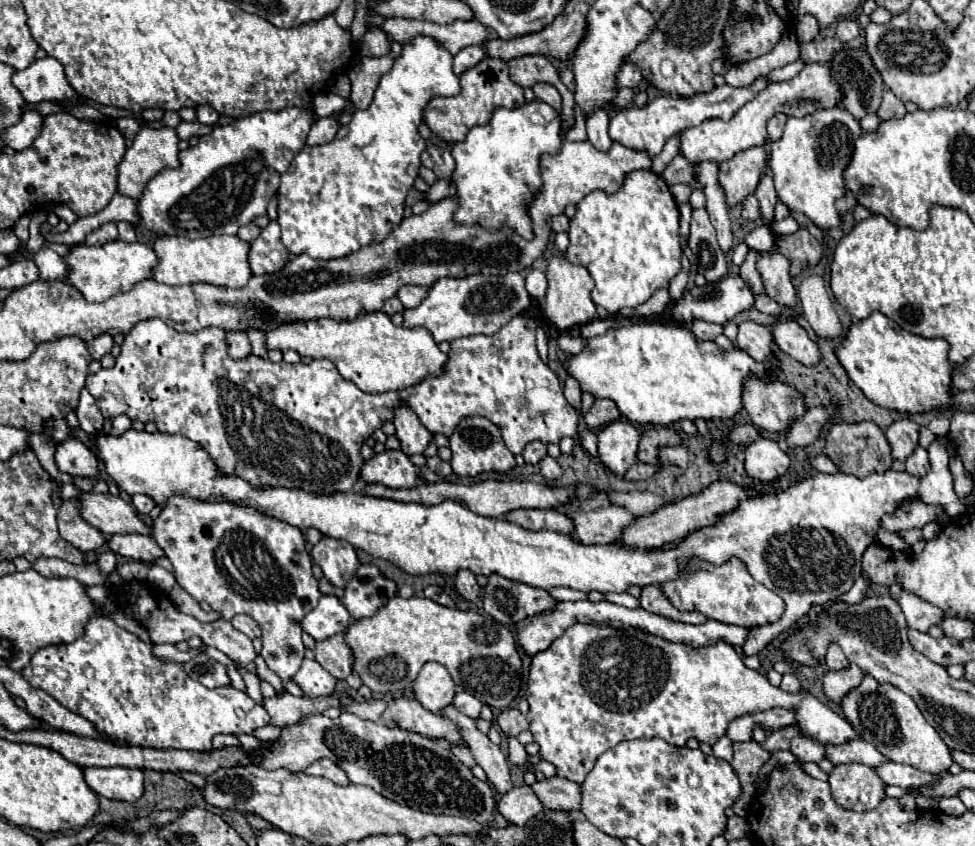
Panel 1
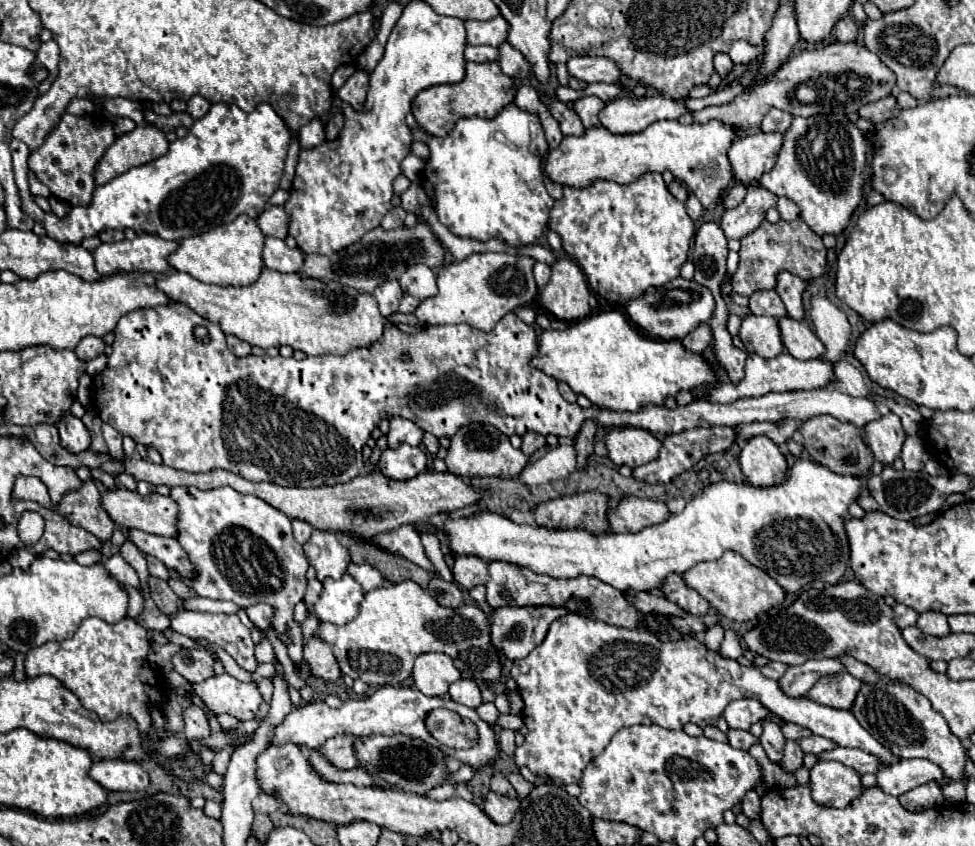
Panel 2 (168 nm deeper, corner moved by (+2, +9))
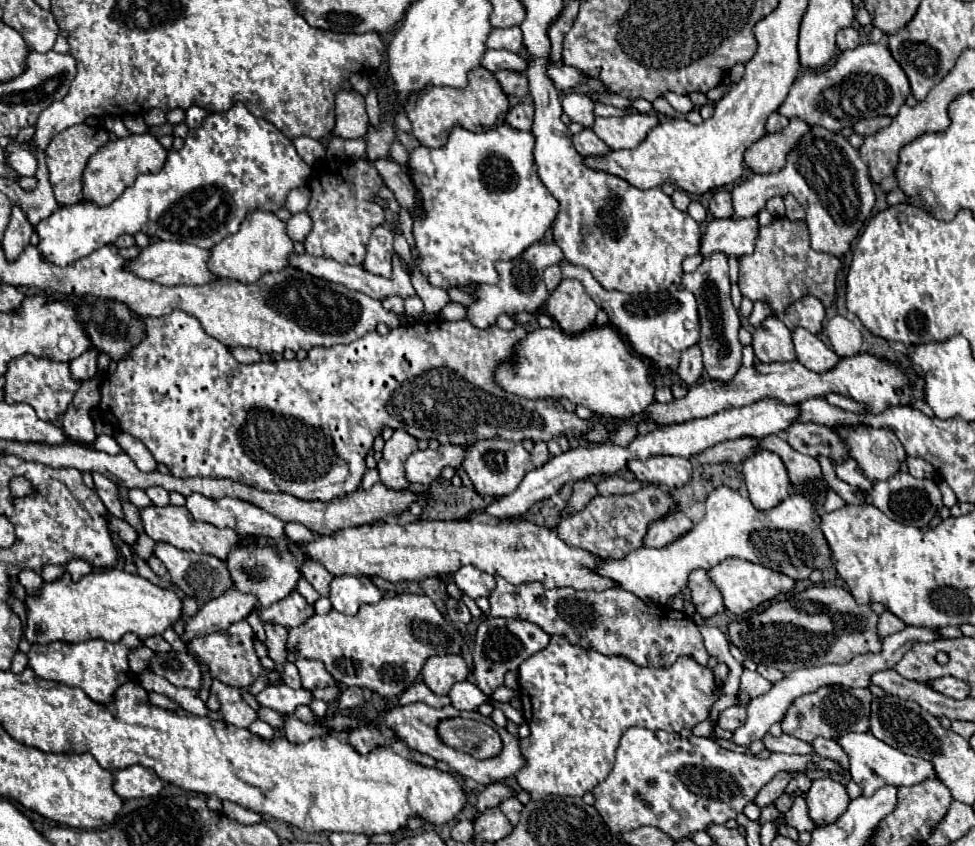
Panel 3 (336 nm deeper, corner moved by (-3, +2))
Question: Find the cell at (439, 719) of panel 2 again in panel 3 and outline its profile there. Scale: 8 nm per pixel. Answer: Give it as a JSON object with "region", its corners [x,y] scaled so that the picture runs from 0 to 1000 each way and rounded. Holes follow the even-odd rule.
{"region":[[[464,848],[449,855],[449,871],[455,881],[466,883],[486,897],[509,895],[515,885],[513,869],[494,852]]]}

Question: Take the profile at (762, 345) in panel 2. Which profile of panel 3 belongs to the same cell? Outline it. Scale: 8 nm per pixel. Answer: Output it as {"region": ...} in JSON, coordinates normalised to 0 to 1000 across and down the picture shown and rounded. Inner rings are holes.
{"region":[[[788,375],[773,389],[771,410],[775,424],[779,424],[782,429],[816,424],[812,408],[812,391],[798,375]]]}

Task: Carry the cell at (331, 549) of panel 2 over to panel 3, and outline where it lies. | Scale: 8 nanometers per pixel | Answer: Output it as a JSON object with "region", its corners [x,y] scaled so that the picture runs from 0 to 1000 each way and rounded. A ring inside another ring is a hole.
{"region":[[[314,661],[312,668],[310,668],[310,677],[312,677],[312,682],[316,684],[316,689],[318,689],[330,706],[336,706],[338,687],[343,684],[343,680],[341,680],[332,668],[328,668],[328,665],[322,663],[322,661]]]}

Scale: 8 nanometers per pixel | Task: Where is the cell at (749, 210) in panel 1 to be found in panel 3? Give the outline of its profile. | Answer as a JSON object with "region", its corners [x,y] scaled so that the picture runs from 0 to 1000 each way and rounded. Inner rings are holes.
{"region":[[[736,223],[728,238],[728,252],[734,257],[734,259],[747,259],[753,247],[751,247],[751,230],[749,226],[745,223]]]}

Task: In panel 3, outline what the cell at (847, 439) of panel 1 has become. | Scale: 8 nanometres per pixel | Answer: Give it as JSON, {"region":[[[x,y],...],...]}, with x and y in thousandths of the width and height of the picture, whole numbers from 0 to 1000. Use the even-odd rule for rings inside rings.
{"region":[[[814,500],[806,507],[808,524],[835,543],[849,540],[853,547],[864,547],[872,543],[868,521],[851,505],[843,505],[839,500]]]}

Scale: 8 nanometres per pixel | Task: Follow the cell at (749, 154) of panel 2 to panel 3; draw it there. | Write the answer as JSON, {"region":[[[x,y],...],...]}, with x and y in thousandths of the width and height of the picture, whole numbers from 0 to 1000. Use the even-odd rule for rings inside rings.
{"region":[[[812,141],[810,148],[798,157],[784,160],[779,167],[775,167],[763,183],[763,193],[773,204],[798,204],[804,193],[806,183],[810,181],[810,174],[829,155],[831,150],[823,145],[821,141]]]}

